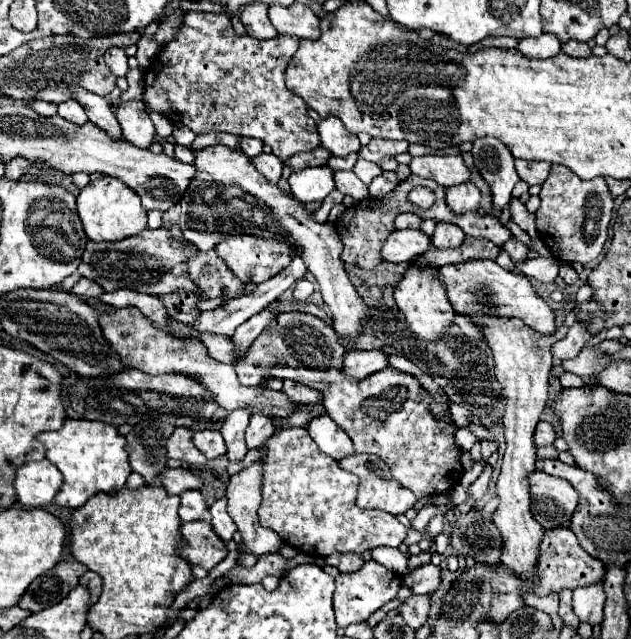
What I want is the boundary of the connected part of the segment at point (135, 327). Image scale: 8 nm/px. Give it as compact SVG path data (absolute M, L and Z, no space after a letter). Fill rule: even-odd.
M124 307L124 309L114 309L110 313L102 313L98 323L102 327L102 335L106 337L106 341L110 343L110 347L120 357L120 361L126 369L140 369L140 371L146 371L146 373L152 373L152 375L180 373L180 375L192 377L226 411L246 407L246 409L250 409L250 413L286 417L296 407L294 403L290 403L282 395L282 391L240 385L240 381L234 373L234 365L224 365L224 363L214 361L208 355L208 349L196 339L174 339L174 337L168 337L166 333L154 329L150 325L150 321L134 307Z

